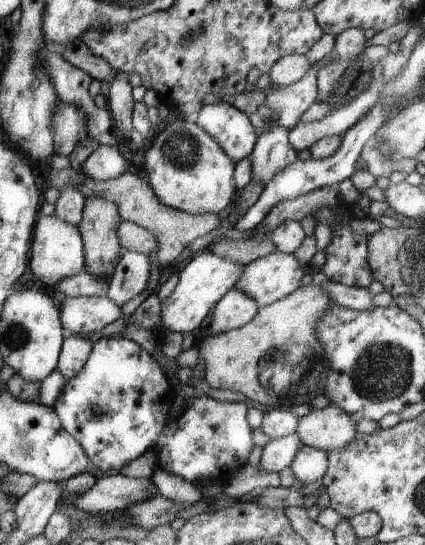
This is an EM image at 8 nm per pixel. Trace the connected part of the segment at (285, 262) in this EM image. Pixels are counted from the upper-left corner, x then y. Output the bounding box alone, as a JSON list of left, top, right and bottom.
[235,252,304,306]

